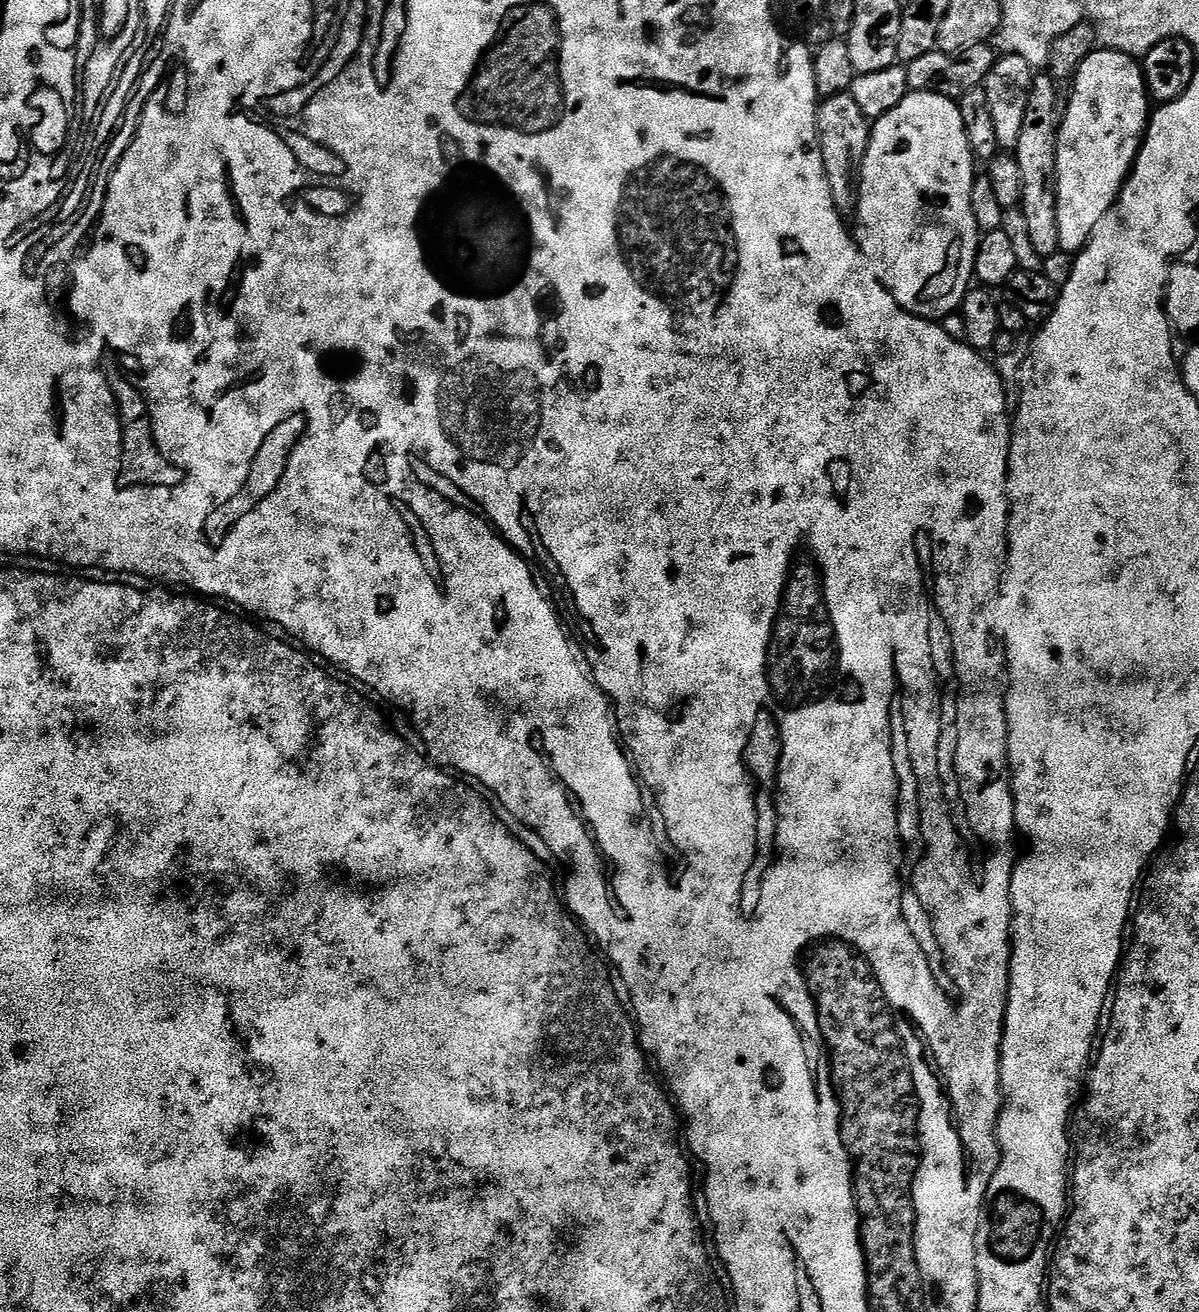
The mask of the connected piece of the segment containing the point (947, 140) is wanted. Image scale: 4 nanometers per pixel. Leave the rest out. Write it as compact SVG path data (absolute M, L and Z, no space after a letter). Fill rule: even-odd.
M909 91L907 98L898 102L898 106L894 110L890 110L890 114L886 114L872 124L872 136L868 139L866 158L860 171L860 200L856 203L854 213L854 221L856 220L854 235L856 244L867 258L872 273L880 280L880 285L892 295L894 302L898 302L900 308L905 308L914 316L922 316L925 320L933 322L939 321L941 318L955 313L963 304L966 293L970 291L970 285L974 280L976 251L982 235L982 227L980 228L979 222L976 221L976 212L972 209L972 191L976 188L976 167L978 167L978 161L972 154L966 126L962 122L959 103L940 96L937 92Z

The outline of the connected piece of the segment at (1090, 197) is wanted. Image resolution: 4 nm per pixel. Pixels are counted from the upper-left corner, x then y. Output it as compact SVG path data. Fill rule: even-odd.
M1101 47L1099 50L1093 50L1080 64L1070 87L1072 97L1068 100L1068 109L1065 112L1063 109L1056 133L1058 238L1076 236L1084 220L1092 220L1092 224L1088 224L1088 232L1094 234L1094 226L1102 222L1114 202L1120 199L1120 191L1132 173L1132 163L1140 153L1144 131L1147 130L1150 119L1150 97L1148 87L1144 84L1143 67L1133 57L1116 52L1112 48Z

